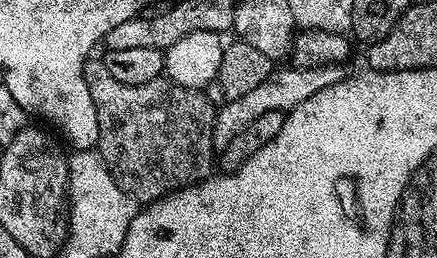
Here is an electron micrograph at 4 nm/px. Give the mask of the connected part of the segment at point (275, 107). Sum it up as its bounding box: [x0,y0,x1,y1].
[213,65,343,144]

